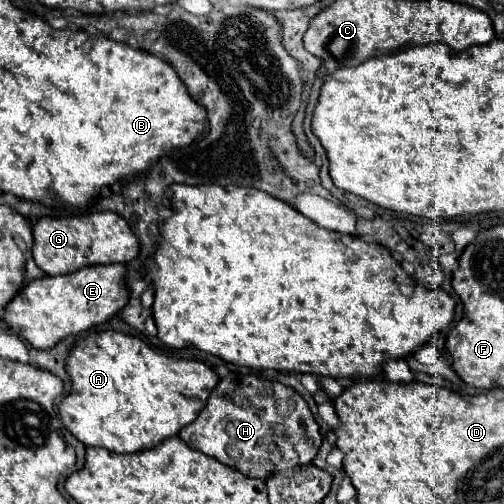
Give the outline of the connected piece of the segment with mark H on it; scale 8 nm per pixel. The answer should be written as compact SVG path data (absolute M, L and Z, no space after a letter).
M236 372L216 384L204 410L178 436L190 448L260 480L266 480L276 470L284 472L310 464L322 444L320 428L298 392L280 382Z

